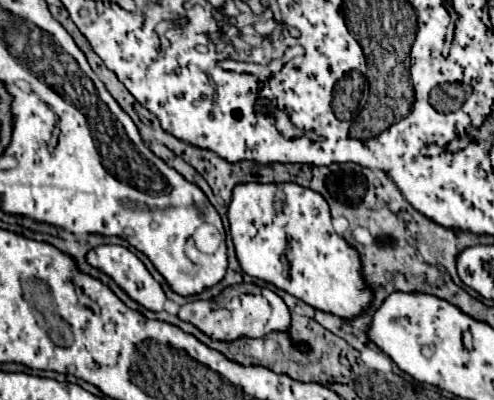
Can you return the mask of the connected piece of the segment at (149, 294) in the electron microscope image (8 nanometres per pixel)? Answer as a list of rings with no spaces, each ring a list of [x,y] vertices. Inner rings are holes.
[[[97,246],[87,252],[87,264],[97,268],[115,280],[119,288],[127,292],[131,300],[145,306],[151,312],[163,310],[165,294],[161,286],[147,272],[143,262],[125,246]]]

